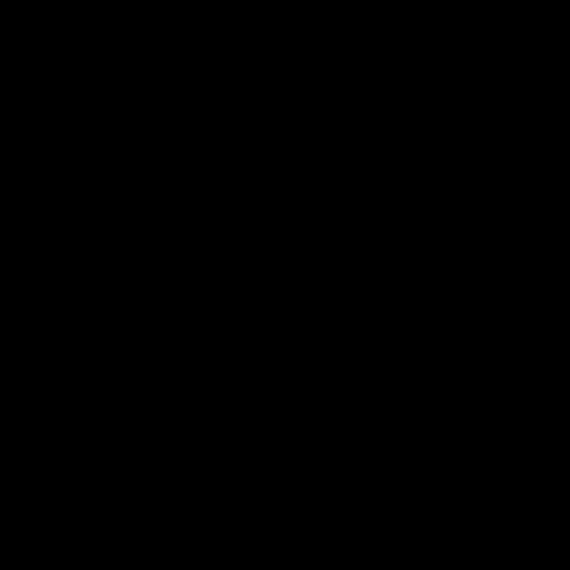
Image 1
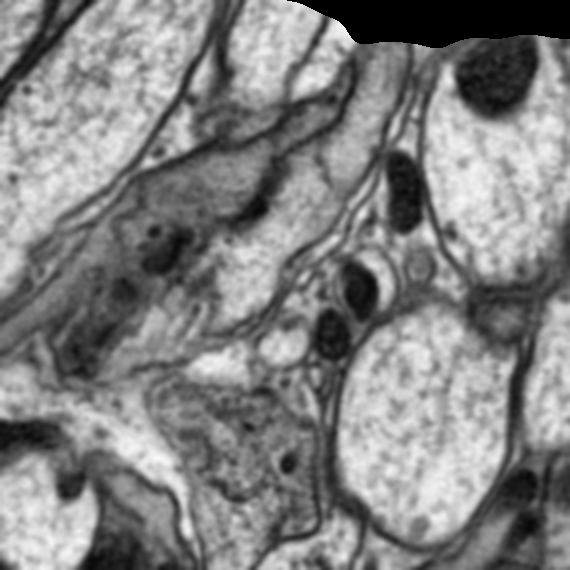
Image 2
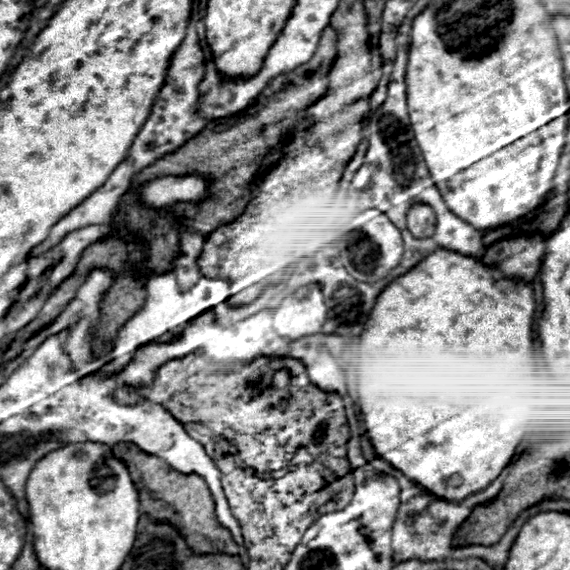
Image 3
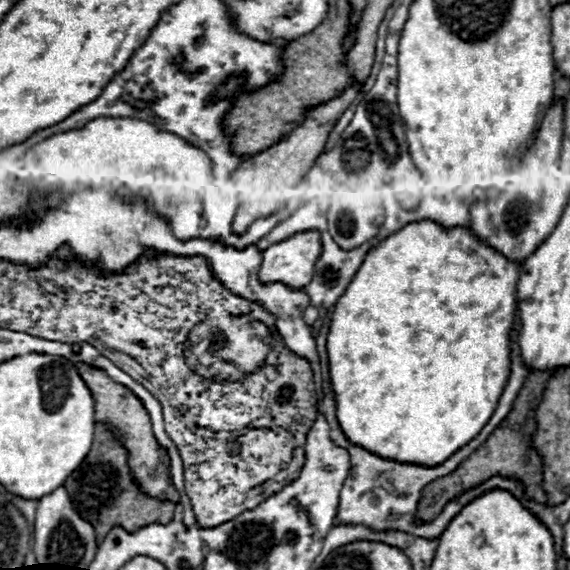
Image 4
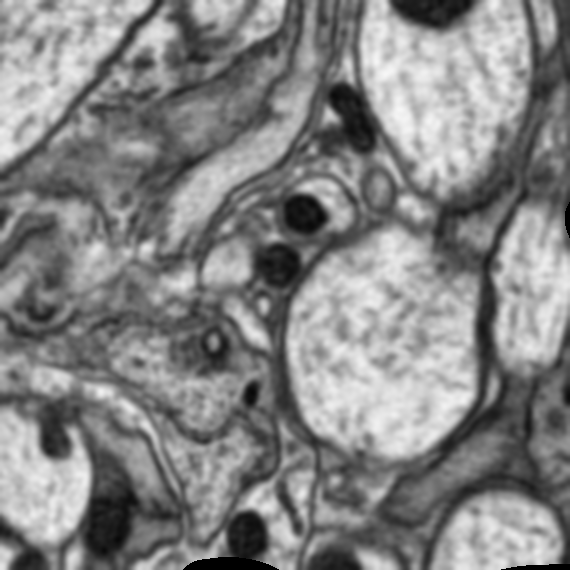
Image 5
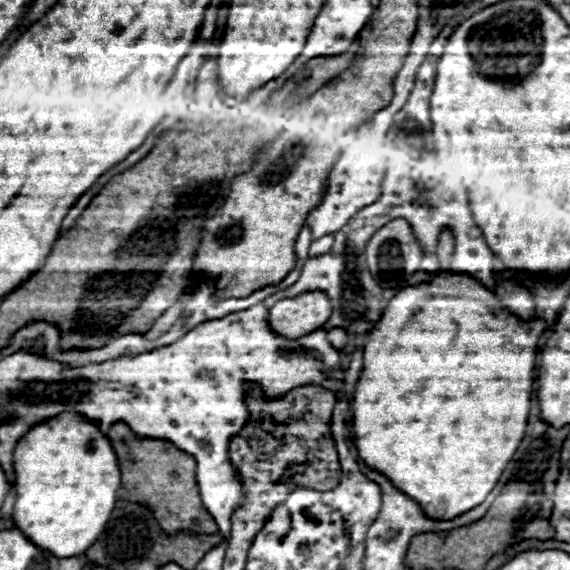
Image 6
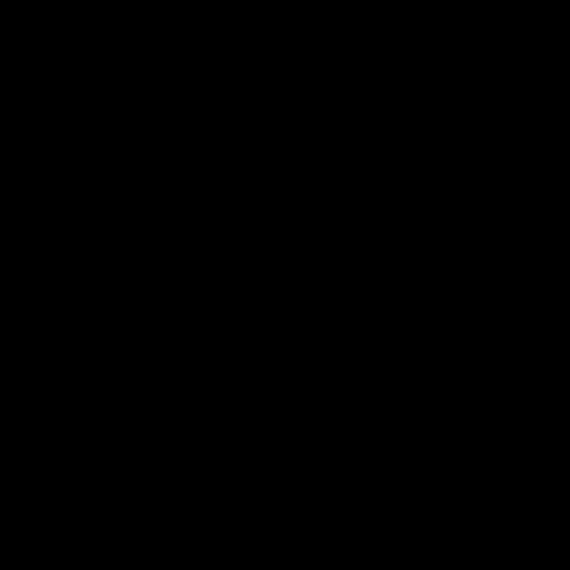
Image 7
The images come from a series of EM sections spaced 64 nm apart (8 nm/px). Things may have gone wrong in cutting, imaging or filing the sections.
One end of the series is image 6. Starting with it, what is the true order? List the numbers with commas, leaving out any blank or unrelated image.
6, 2, 3, 5, 4

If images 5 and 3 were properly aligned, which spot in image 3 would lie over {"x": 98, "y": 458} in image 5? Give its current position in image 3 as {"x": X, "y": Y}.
{"x": 146, "y": 493}

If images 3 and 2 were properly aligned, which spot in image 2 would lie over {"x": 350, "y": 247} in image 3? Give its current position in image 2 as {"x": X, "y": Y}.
{"x": 345, "y": 278}

